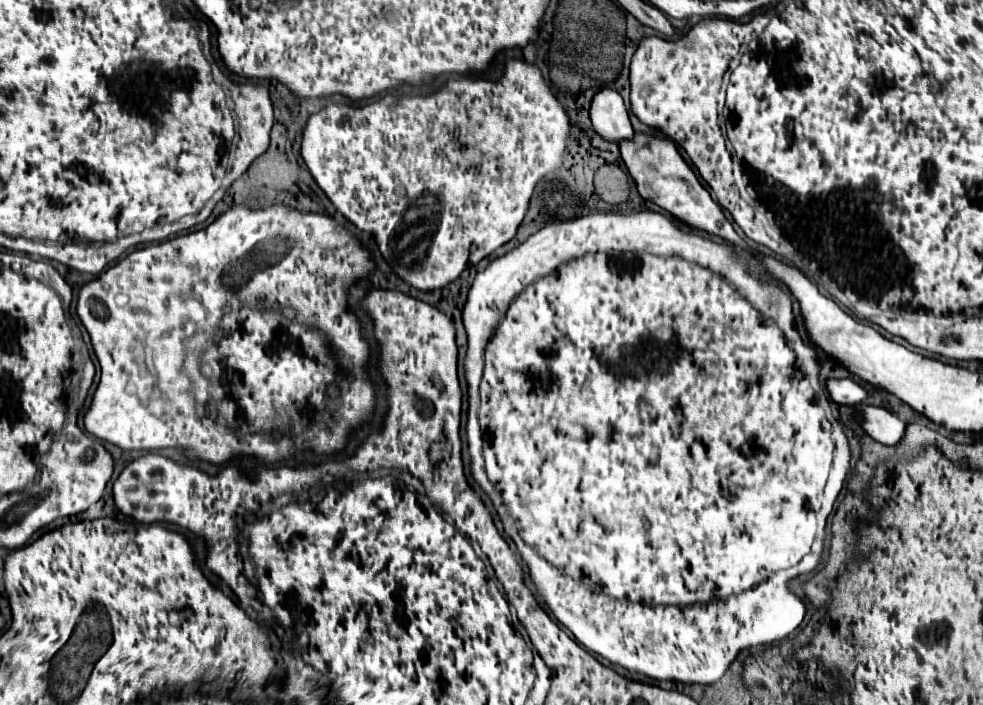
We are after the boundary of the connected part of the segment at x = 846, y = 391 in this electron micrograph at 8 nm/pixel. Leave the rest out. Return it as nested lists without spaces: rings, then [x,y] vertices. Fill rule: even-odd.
[[[829,379],[827,391],[839,405],[859,405],[867,399],[867,389],[853,379]]]

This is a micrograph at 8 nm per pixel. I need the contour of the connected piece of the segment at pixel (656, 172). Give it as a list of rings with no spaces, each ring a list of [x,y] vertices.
[[[635,133],[631,139],[623,139],[619,147],[627,171],[635,179],[643,199],[651,199],[653,203],[667,209],[671,215],[689,223],[695,229],[703,229],[709,235],[719,235],[733,245],[747,247],[747,243],[735,233],[733,225],[723,215],[721,207],[711,199],[709,191],[699,183],[693,169],[683,161],[675,143],[669,137],[663,137],[661,133]]]

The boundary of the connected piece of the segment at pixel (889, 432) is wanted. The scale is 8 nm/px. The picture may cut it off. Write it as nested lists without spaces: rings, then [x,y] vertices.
[[[859,405],[861,413],[861,425],[875,441],[883,445],[897,445],[905,435],[905,423],[891,411],[883,407],[871,407],[871,405]]]

